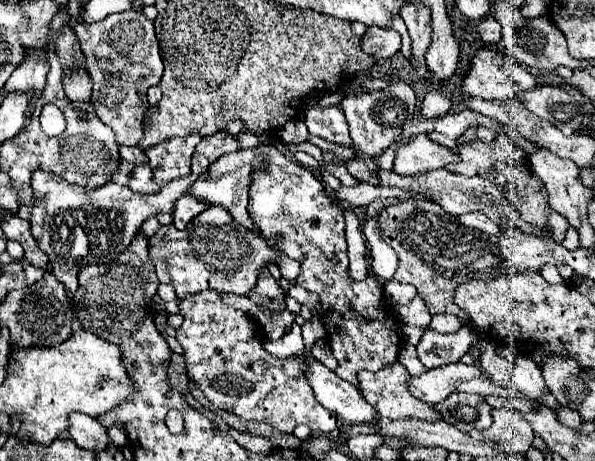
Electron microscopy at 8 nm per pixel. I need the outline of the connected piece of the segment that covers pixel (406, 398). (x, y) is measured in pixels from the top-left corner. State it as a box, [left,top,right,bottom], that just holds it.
[359,362,441,420]

